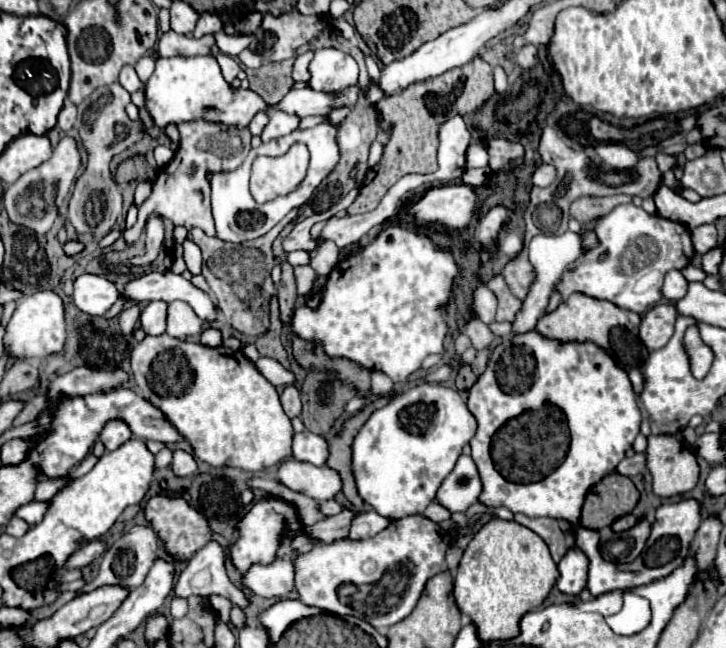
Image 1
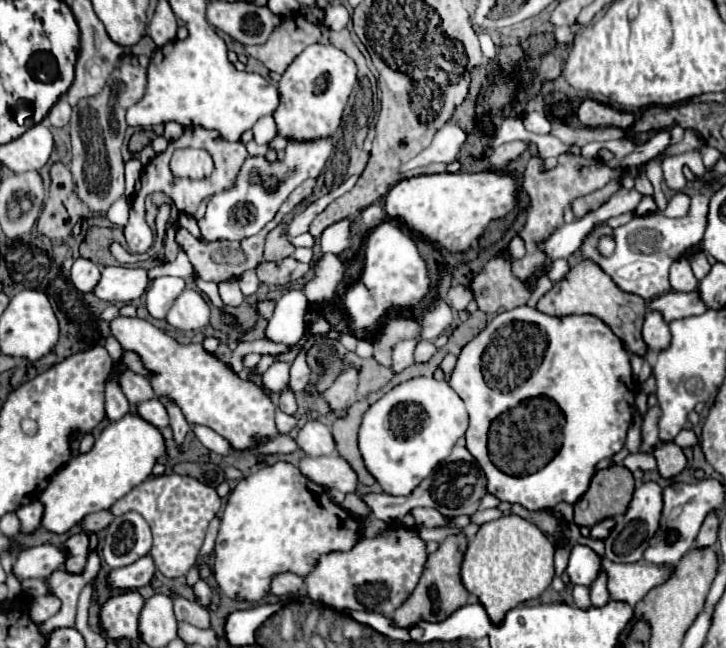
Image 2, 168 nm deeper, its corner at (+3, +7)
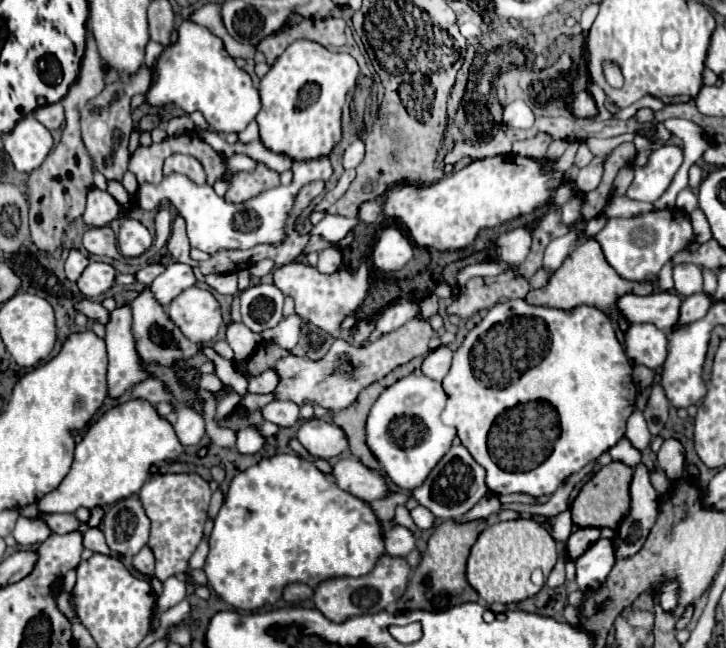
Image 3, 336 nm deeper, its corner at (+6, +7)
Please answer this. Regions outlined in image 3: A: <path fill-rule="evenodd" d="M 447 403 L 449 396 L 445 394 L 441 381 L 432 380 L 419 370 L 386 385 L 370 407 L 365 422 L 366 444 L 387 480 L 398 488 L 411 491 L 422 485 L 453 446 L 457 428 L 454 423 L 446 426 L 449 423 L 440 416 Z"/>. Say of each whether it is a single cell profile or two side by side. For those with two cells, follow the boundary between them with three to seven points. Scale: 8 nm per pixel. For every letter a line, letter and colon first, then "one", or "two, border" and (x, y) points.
A: one

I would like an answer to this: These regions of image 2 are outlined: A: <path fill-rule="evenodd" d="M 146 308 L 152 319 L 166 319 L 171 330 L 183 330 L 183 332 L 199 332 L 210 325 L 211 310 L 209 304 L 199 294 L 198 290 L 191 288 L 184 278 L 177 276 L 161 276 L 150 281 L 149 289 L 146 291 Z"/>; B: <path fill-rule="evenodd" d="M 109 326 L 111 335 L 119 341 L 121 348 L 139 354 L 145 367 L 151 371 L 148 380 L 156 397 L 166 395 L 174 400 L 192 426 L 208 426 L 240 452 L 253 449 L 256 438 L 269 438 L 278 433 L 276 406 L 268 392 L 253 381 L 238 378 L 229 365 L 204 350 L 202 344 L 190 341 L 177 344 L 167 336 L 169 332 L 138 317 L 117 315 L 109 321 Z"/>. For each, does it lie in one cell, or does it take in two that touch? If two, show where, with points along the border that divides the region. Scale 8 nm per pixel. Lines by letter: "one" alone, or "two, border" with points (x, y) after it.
A: two, border (189, 286), (174, 300), (166, 311), (166, 318)
B: one

